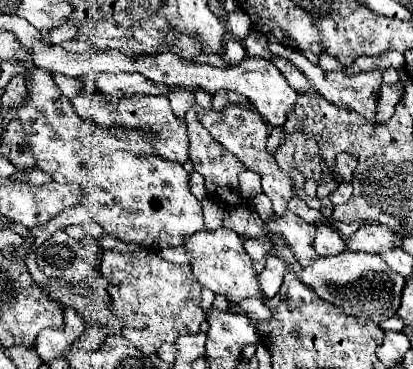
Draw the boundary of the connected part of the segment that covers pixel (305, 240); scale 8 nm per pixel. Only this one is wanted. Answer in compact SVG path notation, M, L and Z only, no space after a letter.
M287 211L285 215L273 213L269 219L265 219L265 227L269 231L277 233L285 241L285 245L293 251L295 259L301 265L307 265L307 261L319 257L311 247L313 237L315 237L315 225L305 223L295 213L291 213L291 211Z

